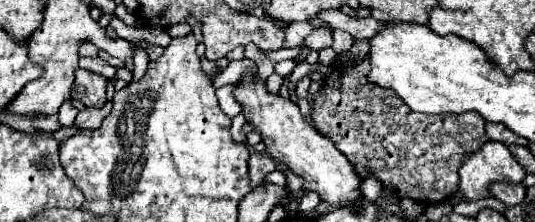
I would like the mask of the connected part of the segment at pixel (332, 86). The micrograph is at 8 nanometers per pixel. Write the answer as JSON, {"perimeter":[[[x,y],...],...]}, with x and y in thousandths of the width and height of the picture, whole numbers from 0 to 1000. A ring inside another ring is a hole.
{"perimeter":[[[679,261],[671,288],[660,288],[660,297],[626,297],[622,324],[611,342],[600,414],[589,432],[585,468],[581,468],[581,514],[585,514],[585,541],[589,559],[600,559],[600,604],[607,604],[611,622],[622,631],[622,649],[630,658],[630,676],[637,676],[652,730],[664,748],[667,784],[679,802],[686,775],[693,775],[705,811],[712,811],[716,838],[727,838],[742,865],[746,892],[772,892],[772,901],[783,901],[783,910],[828,910],[836,892],[843,892],[850,865],[854,865],[854,838],[858,838],[858,757],[862,757],[862,730],[869,721],[869,703],[877,694],[888,694],[907,640],[910,640],[910,604],[907,604],[907,541],[895,523],[892,505],[879,500],[864,514],[828,509],[821,518],[791,514],[785,505],[770,500],[764,477],[757,477],[757,459],[750,459],[750,441],[742,441],[742,423],[735,423],[735,405],[727,396],[716,396],[716,387],[705,387],[697,369],[690,369],[682,342],[690,333],[690,270]]]}

